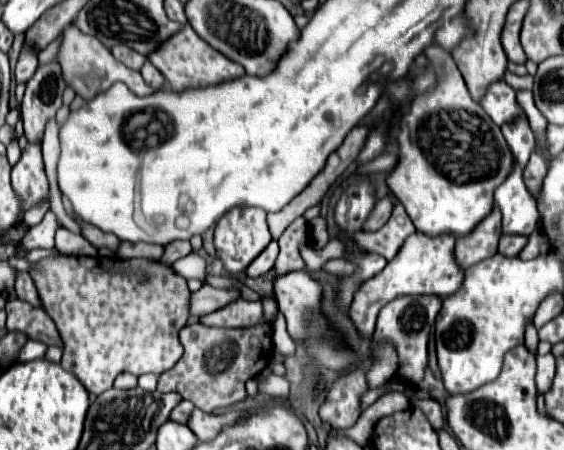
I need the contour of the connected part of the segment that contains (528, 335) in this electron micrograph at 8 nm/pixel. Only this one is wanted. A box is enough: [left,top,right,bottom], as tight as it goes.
[525,321,539,353]

